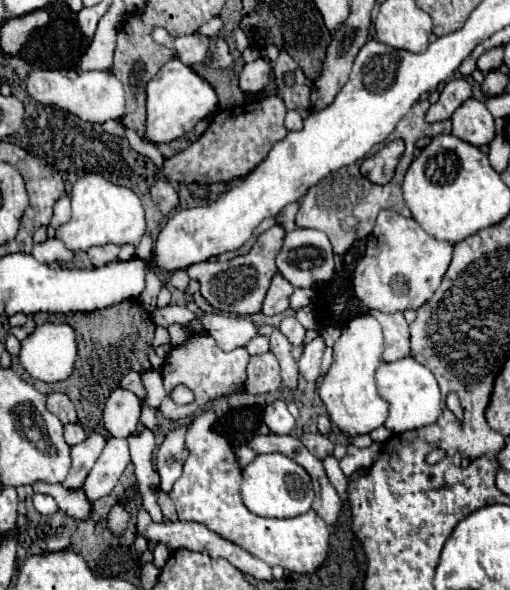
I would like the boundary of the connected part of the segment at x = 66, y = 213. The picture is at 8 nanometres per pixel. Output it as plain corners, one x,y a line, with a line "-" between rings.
64,195
64,197
60,197
58,201
56,201
56,205
54,205
54,217
52,217
52,227
60,227
62,223
66,223
68,219
70,219
70,215
72,215
72,209
70,209
70,197
68,195

